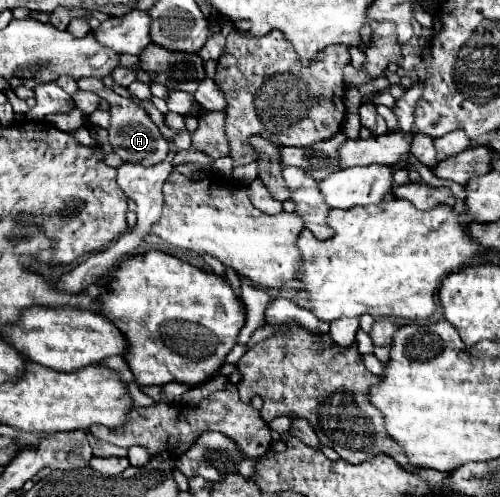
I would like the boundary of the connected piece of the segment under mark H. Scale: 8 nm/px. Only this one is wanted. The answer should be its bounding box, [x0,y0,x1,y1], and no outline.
[110,108,168,166]

